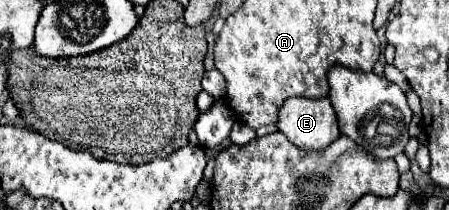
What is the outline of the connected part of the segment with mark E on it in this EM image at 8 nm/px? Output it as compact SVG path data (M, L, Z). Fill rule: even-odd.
M287 98L279 110L277 128L291 144L305 150L321 150L337 136L337 120L329 98Z

